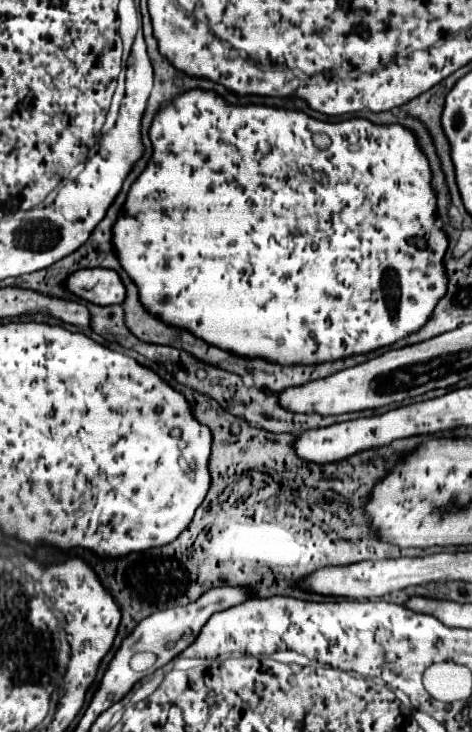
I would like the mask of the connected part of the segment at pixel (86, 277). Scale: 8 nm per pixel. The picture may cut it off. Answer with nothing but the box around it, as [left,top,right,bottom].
[65,269,125,305]

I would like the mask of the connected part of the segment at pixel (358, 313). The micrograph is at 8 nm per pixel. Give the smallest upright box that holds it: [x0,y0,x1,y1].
[113,91,447,365]

